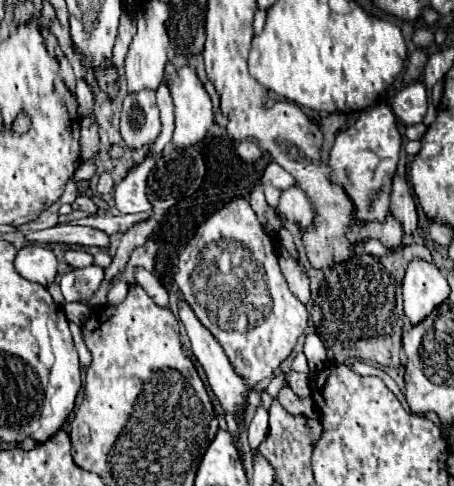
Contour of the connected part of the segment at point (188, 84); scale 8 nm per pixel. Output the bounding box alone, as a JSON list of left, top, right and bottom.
[170,66,214,148]

